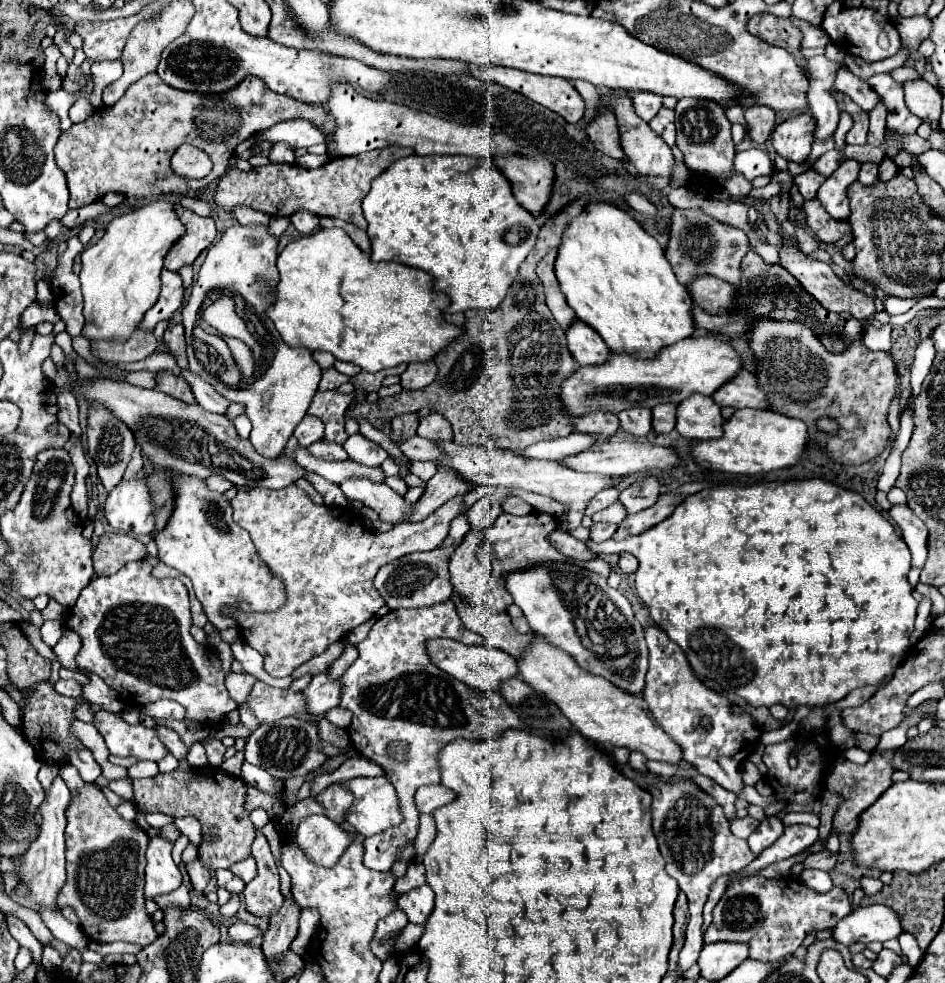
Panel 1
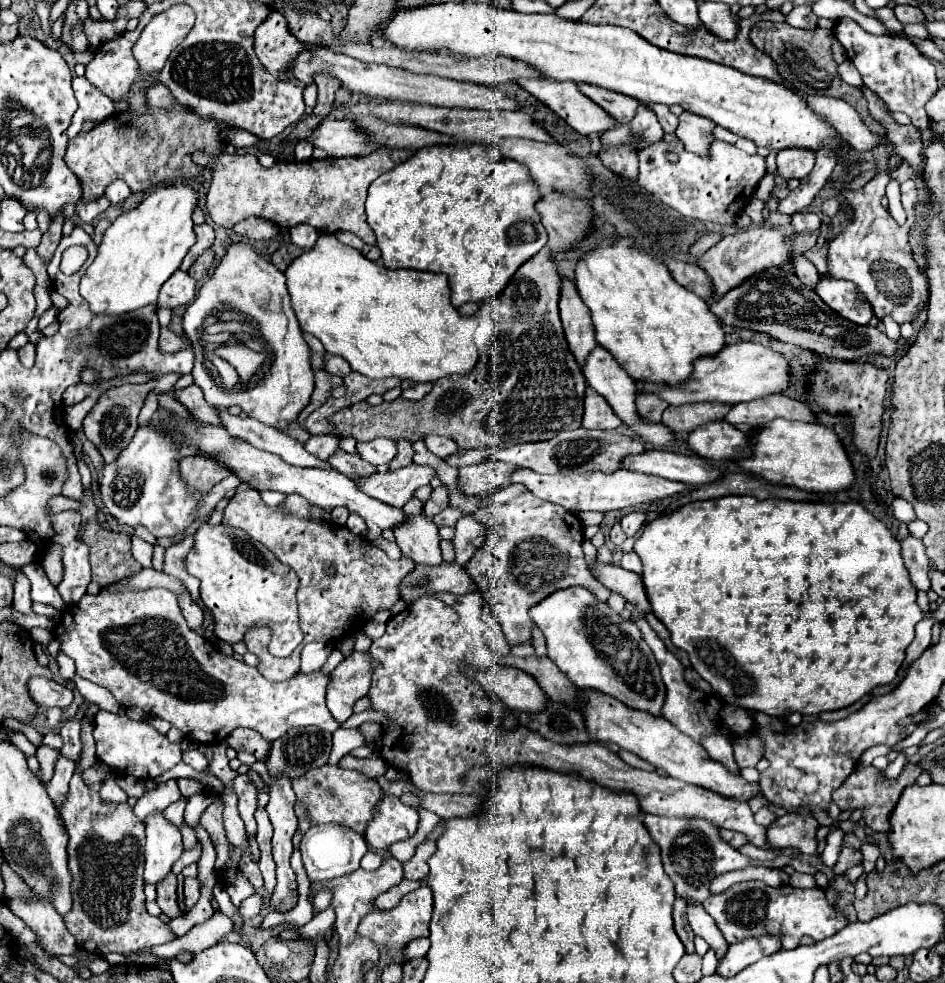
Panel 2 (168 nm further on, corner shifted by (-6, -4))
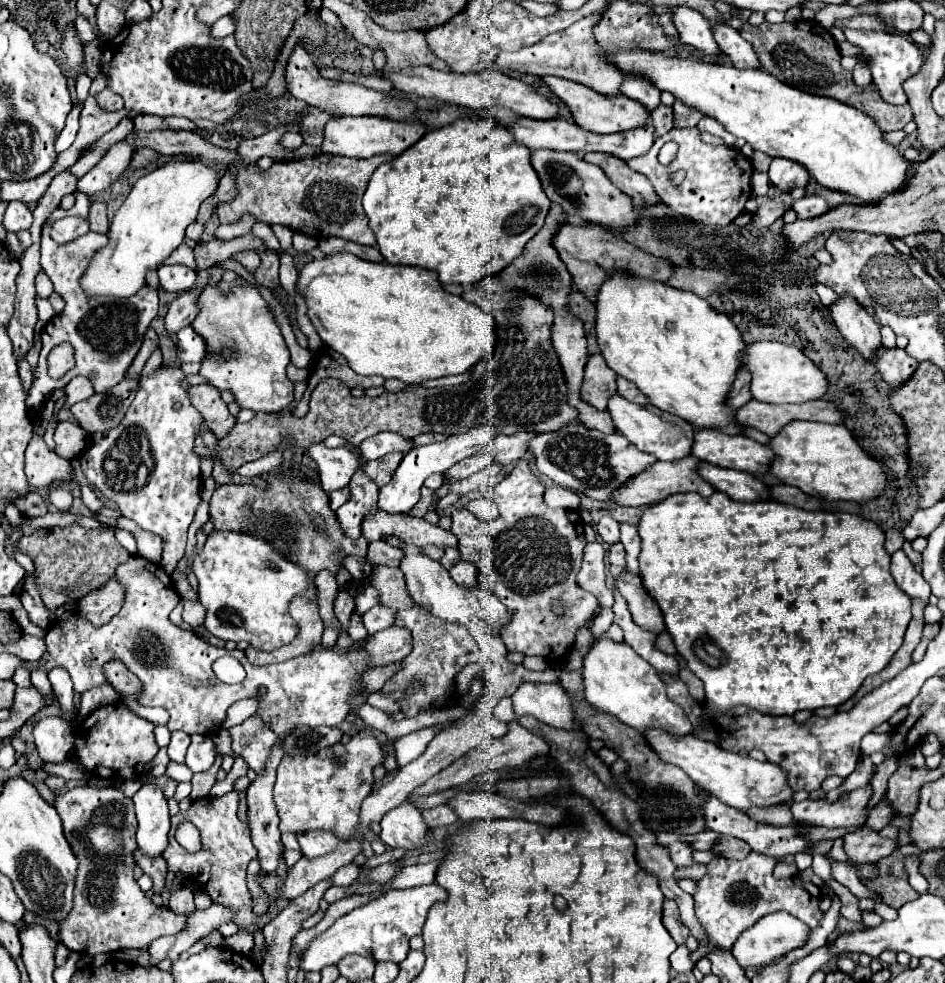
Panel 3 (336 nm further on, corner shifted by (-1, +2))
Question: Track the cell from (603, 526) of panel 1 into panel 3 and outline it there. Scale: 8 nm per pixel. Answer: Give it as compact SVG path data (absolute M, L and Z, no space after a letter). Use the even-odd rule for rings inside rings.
M604 516L598 524L596 524L596 532L602 538L602 542L606 544L616 544L620 542L620 530L618 530L618 522L612 516Z

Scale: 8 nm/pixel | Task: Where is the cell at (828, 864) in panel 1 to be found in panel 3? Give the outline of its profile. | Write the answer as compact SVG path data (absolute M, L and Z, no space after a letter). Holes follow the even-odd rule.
M866 826L844 836L844 852L848 860L856 864L862 864L862 862L874 864L876 860L892 854L894 848L896 848L896 840L880 838L878 832Z

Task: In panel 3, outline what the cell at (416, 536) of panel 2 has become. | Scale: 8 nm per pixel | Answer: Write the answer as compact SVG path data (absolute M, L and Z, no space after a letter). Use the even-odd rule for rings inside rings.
M402 546L404 558L400 562L400 570L404 572L406 588L412 596L414 602L422 604L426 610L430 610L434 616L448 620L448 622L458 622L464 624L468 630L480 630L486 634L500 634L500 628L508 622L508 612L506 606L490 592L482 590L480 586L474 586L472 590L458 586L446 568L440 566L440 562L434 562L424 554L420 546Z

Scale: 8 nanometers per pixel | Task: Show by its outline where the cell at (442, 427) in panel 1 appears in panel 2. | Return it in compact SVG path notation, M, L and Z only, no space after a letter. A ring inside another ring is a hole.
M425 436L423 442L435 456L441 456L441 458L451 456L451 454L455 454L459 450L455 442L451 442L449 438L441 438L441 436Z

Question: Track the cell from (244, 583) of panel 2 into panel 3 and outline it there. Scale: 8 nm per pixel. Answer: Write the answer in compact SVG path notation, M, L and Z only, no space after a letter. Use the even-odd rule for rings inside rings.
M212 530L192 562L192 572L198 578L198 600L206 608L204 626L216 638L246 640L264 652L278 650L296 638L298 626L288 614L288 604L296 594L306 592L306 572L290 564L266 540L244 532Z

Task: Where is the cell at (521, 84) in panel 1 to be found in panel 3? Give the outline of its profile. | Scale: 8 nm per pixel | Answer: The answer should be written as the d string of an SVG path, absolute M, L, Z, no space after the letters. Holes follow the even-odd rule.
M544 76L542 78L548 88L552 90L554 96L560 98L560 102L564 102L574 118L574 122L584 128L584 130L590 130L590 132L596 132L596 134L610 134L610 132L620 132L620 130L632 130L636 126L644 126L648 122L648 112L646 108L626 96L614 96L614 98L608 98L608 96L602 96L594 90L590 90L588 86L582 86L578 82L570 82L570 80L564 80L564 78L554 78L554 76Z

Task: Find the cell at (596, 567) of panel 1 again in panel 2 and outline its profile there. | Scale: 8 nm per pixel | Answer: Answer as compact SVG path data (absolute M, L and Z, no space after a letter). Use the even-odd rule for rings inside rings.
M523 494L509 502L479 508L473 512L473 518L487 526L485 542L477 548L485 552L477 552L479 558L475 560L481 576L479 590L491 606L491 612L499 618L511 646L533 640L531 630L535 622L531 620L529 610L551 592L583 586L597 598L597 602L605 602L611 596L611 590L599 584L599 580L595 580L587 570L581 548L585 540L583 524L569 510L533 494Z

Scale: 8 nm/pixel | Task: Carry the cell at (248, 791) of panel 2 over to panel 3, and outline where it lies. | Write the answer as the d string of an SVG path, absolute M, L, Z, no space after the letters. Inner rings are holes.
M232 790L220 798L202 798L194 800L188 812L178 812L172 818L172 832L170 832L170 846L164 850L164 860L168 864L170 872L186 872L190 880L196 883L206 894L210 894L214 904L230 906L240 910L236 916L236 924L240 928L248 926L264 926L270 922L270 916L256 918L250 908L250 892L246 888L246 866L252 858L256 858L256 848L250 840L250 828L238 818L238 806L240 806L240 792ZM184 820L192 822L200 832L202 850L196 854L186 852L174 838L174 832L178 824Z

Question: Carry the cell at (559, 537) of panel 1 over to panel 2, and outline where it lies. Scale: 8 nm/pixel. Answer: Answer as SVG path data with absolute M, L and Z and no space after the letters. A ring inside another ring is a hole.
M599 562L593 568L593 574L605 588L621 594L641 616L647 616L651 612L651 604L647 600L645 586L639 574L627 572L615 564L599 564Z

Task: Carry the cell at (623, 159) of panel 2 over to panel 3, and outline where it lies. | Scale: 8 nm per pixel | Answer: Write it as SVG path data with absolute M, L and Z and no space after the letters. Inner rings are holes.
M590 152L584 156L586 162L600 166L606 176L634 200L634 206L644 206L644 204L654 204L658 202L658 194L654 192L652 184L638 172L634 172L622 158L614 158L610 154L600 154L600 152Z

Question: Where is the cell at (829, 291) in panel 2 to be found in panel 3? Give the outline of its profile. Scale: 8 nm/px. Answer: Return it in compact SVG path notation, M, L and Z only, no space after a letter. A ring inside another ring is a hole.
M842 294L832 306L828 306L832 320L840 334L866 358L870 360L874 352L882 346L880 324L858 304L850 294Z

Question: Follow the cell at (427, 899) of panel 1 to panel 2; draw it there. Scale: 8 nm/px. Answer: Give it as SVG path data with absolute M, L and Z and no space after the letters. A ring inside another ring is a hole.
M421 886L417 888L415 892L411 894L405 894L401 898L401 902L391 908L391 910L373 910L369 912L361 924L359 924L359 930L357 934L361 938L369 938L377 948L379 952L383 952L385 948L391 952L389 954L389 964L401 964L405 958L403 958L403 948L415 940L415 938L423 938L423 936L429 936L429 922L431 922L431 912L433 912L433 892L429 886Z

